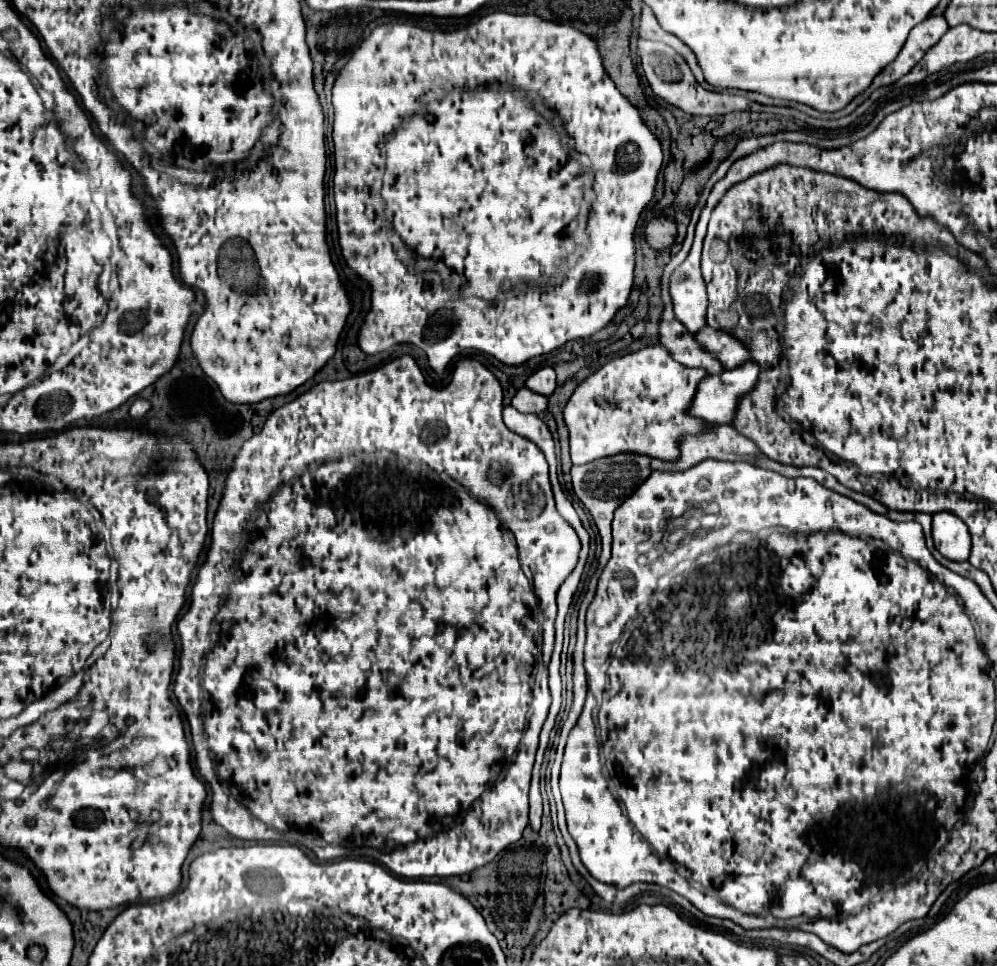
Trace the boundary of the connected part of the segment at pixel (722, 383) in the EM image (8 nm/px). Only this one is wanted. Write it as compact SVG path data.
M752 362L726 370L724 374L706 376L696 388L688 414L708 422L728 424L728 420L732 420L732 412L736 412L736 396L740 396L740 392L748 392L756 378L758 368Z

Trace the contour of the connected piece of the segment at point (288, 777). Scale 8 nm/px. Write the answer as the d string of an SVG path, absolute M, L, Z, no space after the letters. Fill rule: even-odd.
M404 354L404 356L400 356L400 358L394 358L394 360L390 360L390 362L386 362L386 364L382 364L382 366L380 366L380 368L376 368L376 370L370 370L370 372L366 372L366 374L360 374L360 376L352 376L352 378L346 378L346 379L344 379L344 380L334 380L334 382L330 382L330 380L326 380L326 382L320 382L320 384L316 384L316 386L314 386L314 388L312 388L312 390L308 390L308 392L304 392L304 394L302 394L302 396L298 396L298 398L296 398L296 400L292 400L292 402L288 402L288 404L284 404L284 406L282 406L282 408L276 408L276 410L274 410L274 412L272 412L272 414L270 414L270 416L268 416L268 420L266 420L266 424L264 424L264 428L262 428L262 430L260 430L260 432L258 432L258 434L256 434L256 436L252 436L252 438L250 438L250 440L246 440L246 442L244 442L244 446L242 446L242 448L240 448L240 452L238 452L238 454L236 454L236 458L234 458L234 466L232 466L232 470L230 470L230 472L228 472L228 476L226 476L226 482L224 482L224 492L222 492L222 502L220 502L220 506L218 506L218 512L216 512L216 516L214 516L214 521L213 521L213 528L212 528L212 531L211 531L211 544L210 544L210 550L208 550L208 554L206 554L206 560L204 560L204 564L202 564L202 568L200 568L200 572L198 572L198 578L196 578L196 582L194 582L194 586L192 586L192 602L190 602L190 608L188 608L188 612L186 612L186 613L185 613L185 614L184 614L184 615L183 615L183 617L182 617L182 618L181 618L181 619L180 619L180 621L177 621L177 623L176 623L176 624L177 624L177 630L178 630L178 633L179 633L179 636L180 636L180 641L181 641L181 651L180 651L180 669L179 669L179 670L178 670L178 676L176 676L176 684L174 684L174 694L176 694L176 698L178 698L178 700L180 700L180 704L182 704L182 706L184 706L184 712L186 712L186 718L188 718L188 722L190 722L190 734L192 734L192 745L193 745L193 751L194 751L194 759L195 759L195 765L196 765L196 768L198 768L198 772L200 772L200 776L202 776L202 778L204 778L204 780L206 780L206 782L208 782L208 784L209 784L209 785L210 785L210 788L212 788L212 804L210 804L210 812L212 812L212 818L214 818L214 822L216 822L216 824L220 824L220 826L224 826L224 830L228 830L228 832L230 832L230 834L232 834L232 836L234 836L234 838L240 838L240 840L254 840L254 842L262 842L262 840L270 840L270 842L282 842L282 838L278 838L278 836L276 836L276 832L272 832L272 828L274 828L274 830L278 830L278 832L280 832L280 834L292 834L292 836L296 836L296 834L298 834L298 836L302 836L302 838L306 838L306 840L312 840L312 842L318 842L318 840L324 840L324 842L326 842L326 844L348 844L348 846L354 846L354 848L362 848L362 846L364 846L364 848L368 848L368 850L364 850L364 852L366 852L366 854L368 854L368 856L372 856L372 860L376 860L376 862L380 862L380 864L384 864L384 866L386 866L386 868L388 868L388 870L390 870L390 872L394 872L394 874L398 874L398 876L402 876L402 878L430 878L430 876L442 876L442 878L446 878L446 876L462 876L462 874L470 874L470 872L474 872L474 870L476 870L476 868L482 868L482 866L486 866L486 864L488 864L488 862L492 862L492 860L494 860L494 858L496 858L496 856L498 856L498 854L500 854L500 852L502 852L502 850L504 850L504 848L508 848L508 846L510 846L510 844L514 844L514 842L518 842L518 840L520 840L520 838L522 838L522 832L524 832L524 828L526 828L526 826L528 826L528 786L530 786L530 772L532 772L532 764L534 764L534 754L536 754L536 748L538 748L538 734L540 734L540 728L542 728L542 722L544 722L544 718L546 718L546 714L548 714L548 706L550 706L550 690L548 690L548 672L546 672L546 668L548 668L548 662L550 662L550 658L548 658L548 656L550 656L550 654L552 654L552 648L554 648L554 628L542 628L542 630L544 630L544 632L542 632L542 634L544 634L544 646L542 646L542 658L544 658L544 662L546 662L546 664L544 664L544 666L542 666L542 670L540 670L540 678L536 678L536 686L534 686L534 700L532 700L532 674L534 674L534 666L536 666L536 656L538 656L538 640L540 640L540 626L538 626L538 624L536 624L536 616L538 616L538 600L540 600L540 608L542 608L542 612L544 612L544 616L552 616L552 614L546 614L546 612L556 612L556 592L558 592L558 588L560 588L560 584L562 584L562 582L564 582L564 580L566 580L566 576L568 576L568 574L570 574L570 572L572 572L572 568L574 568L574 566L576 566L576 560L578 560L578 552L580 552L580 540L578 540L578 536L576 536L576 532L574 532L574 528L572 528L572 526L570 526L570 524L568 524L568 522L564 522L564 518L562 518L562 516L560 516L560 514L558 514L558 512L556 512L556 504L554 504L554 496L552 496L552 488L550 488L550 480L548 480L548 462L546 462L546 460L544 460L544 454L542 454L542 452L540 452L540 448L536 448L536 444L534 444L534 443L533 443L533 442L531 442L531 441L530 441L530 440L528 440L528 439L527 439L527 438L522 438L522 436L516 436L516 434L514 434L514 432L510 432L510 430L508 430L508 428L506 428L506 424L504 424L504 422L502 422L502 388L500 388L500 382L498 382L498 380L496 380L496 376L494 376L494 374L492 374L492 372L490 372L490 370L488 370L488 368L486 368L486 366L484 366L484 364L480 364L480 361L478 361L478 360L477 360L477 359L475 359L475 358L473 358L473 357L463 357L463 358L461 358L461 359L460 359L460 360L458 360L458 362L456 362L456 366L454 366L454 374L452 374L452 380L450 380L450 382L448 382L448 384L446 384L446 386L444 386L444 388L438 388L438 390L436 390L436 388L432 388L432 386L430 386L430 384L426 384L426 378L424 378L424 376L422 376L422 372L420 372L420 368L418 368L418 364L416 364L416 362L414 362L414 358L412 358L412 356L410 356L410 354ZM524 474L530 474L530 480L522 480L522 476L524 476ZM520 564L522 564L522 568L530 568L530 572L532 572L532 580L534 580L534 588L536 588L536 594L534 594L534 592L532 592L532 586L530 586L530 582L528 582L528 578L526 578L526 574L524 574L524 572L522 572L522 568L520 568ZM224 584L228 584L228 596L226 596L226 598L224 598L224 600L222 600L222 602L220 602L220 608L218 608L218 612L216 612L216 600L220 600L220 592L224 592ZM224 792L228 792L228 794L230 794L230 798L228 798L228 800L224 800Z

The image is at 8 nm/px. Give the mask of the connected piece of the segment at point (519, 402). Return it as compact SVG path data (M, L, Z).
M520 388L516 396L512 398L512 406L522 414L540 414L548 406L548 398L542 394L536 394L528 388Z

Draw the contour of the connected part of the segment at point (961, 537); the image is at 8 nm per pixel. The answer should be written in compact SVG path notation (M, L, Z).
M938 512L932 520L932 538L936 550L950 560L968 560L970 556L970 534L966 524L950 514Z

